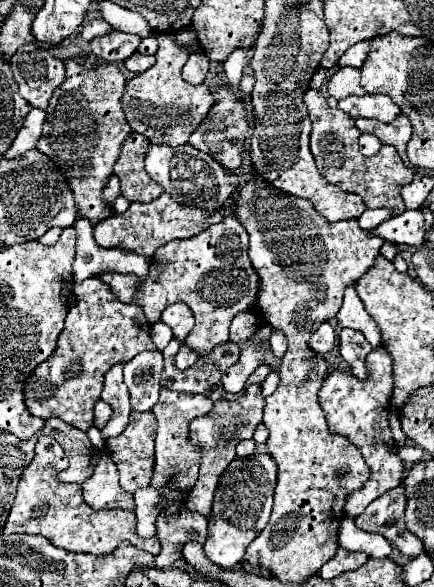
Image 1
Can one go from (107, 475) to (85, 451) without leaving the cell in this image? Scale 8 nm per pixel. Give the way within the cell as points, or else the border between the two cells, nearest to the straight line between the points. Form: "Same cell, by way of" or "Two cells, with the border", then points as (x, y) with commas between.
Two cells, with the border (82, 486), (94, 474), (96, 465), (98, 464), (98, 461), (100, 460), (102, 453)

